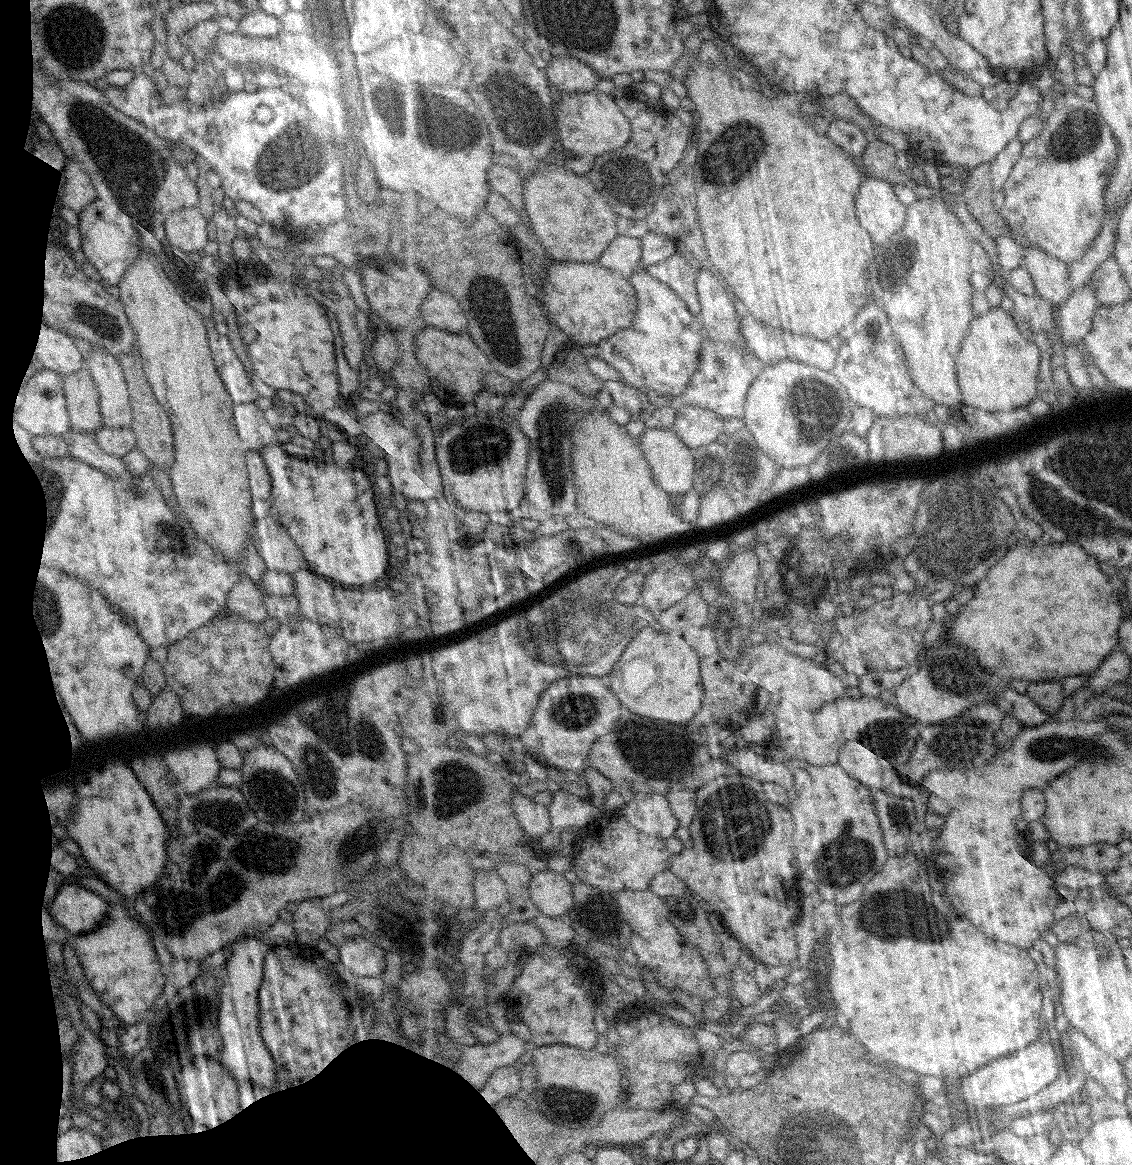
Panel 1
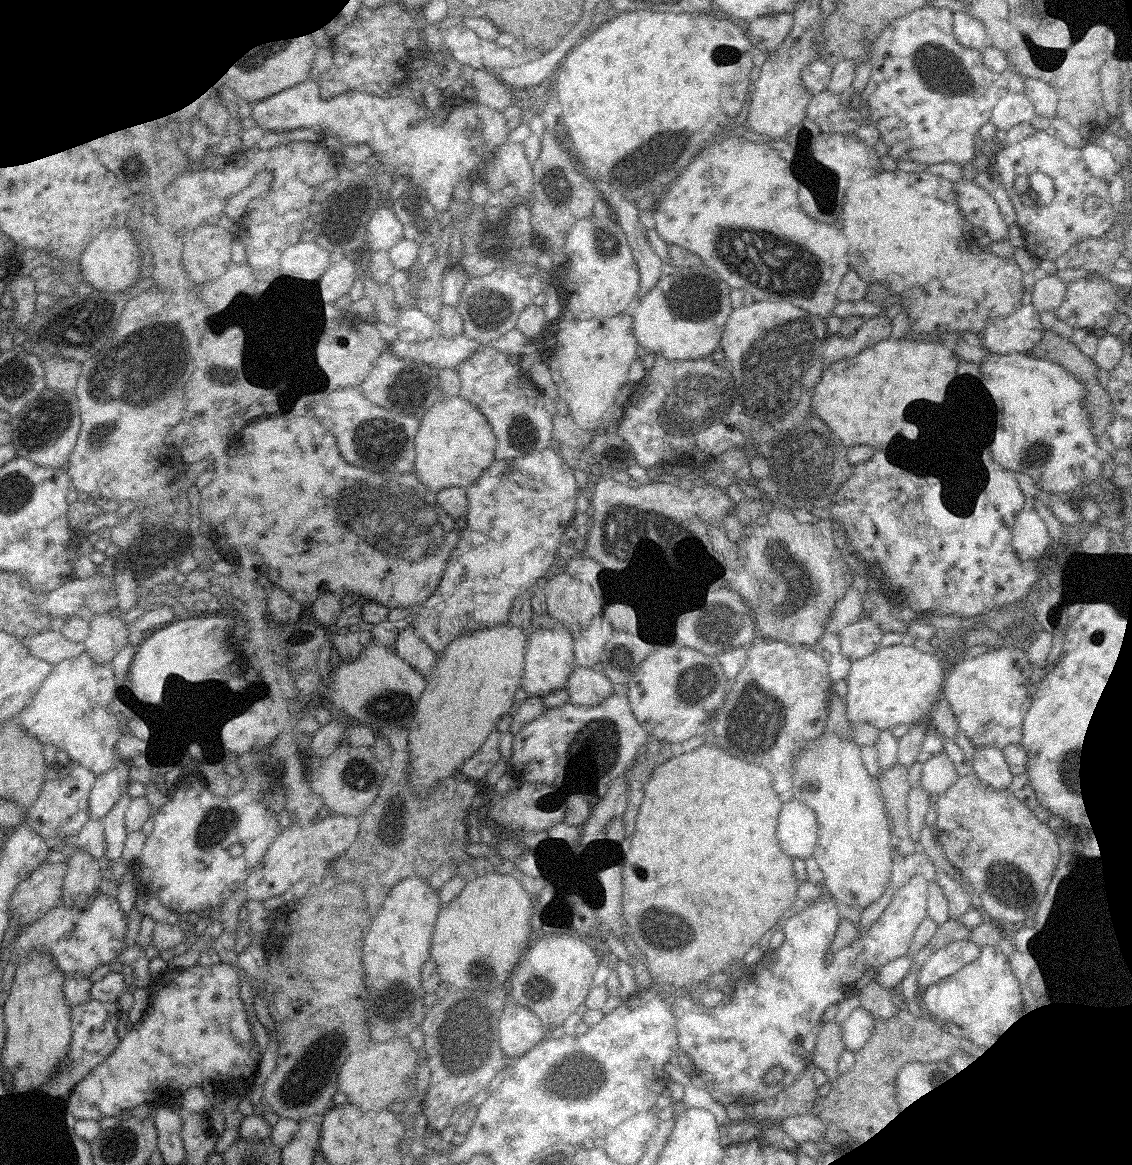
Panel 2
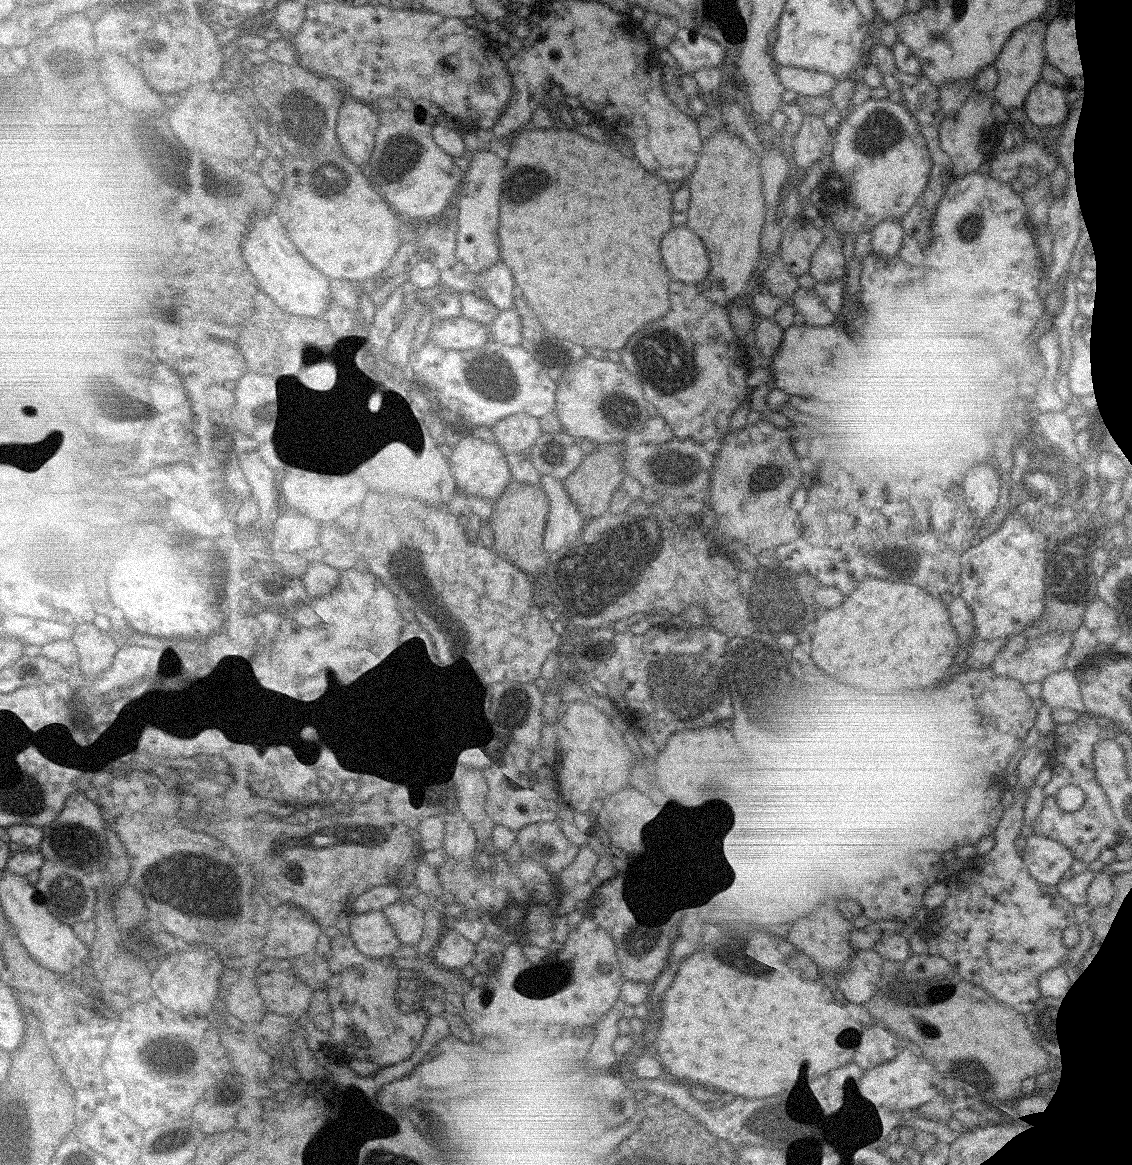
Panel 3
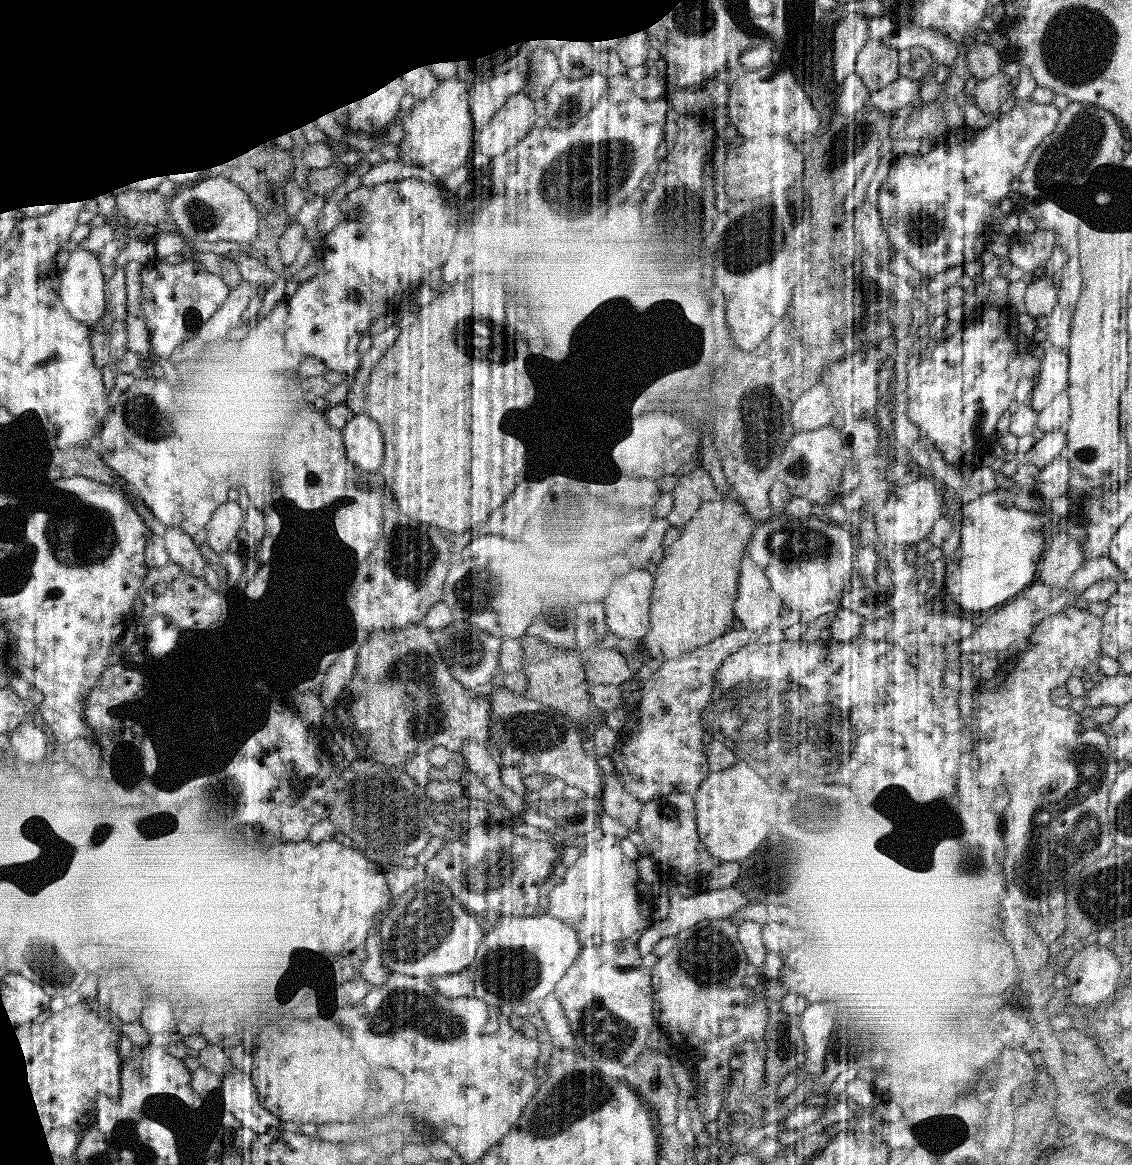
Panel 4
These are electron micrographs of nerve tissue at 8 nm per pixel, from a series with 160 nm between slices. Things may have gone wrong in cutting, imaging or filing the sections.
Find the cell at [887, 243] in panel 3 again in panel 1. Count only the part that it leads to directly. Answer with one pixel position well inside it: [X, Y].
[1075, 320]

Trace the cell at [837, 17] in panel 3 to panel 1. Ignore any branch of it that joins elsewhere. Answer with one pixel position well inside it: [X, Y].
[1005, 22]

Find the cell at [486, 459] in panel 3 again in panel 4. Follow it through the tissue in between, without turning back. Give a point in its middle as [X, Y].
[625, 608]

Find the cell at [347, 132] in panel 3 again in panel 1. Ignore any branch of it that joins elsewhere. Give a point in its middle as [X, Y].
[569, 74]

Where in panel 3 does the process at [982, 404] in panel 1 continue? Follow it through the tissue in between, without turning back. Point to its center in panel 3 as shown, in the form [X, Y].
[823, 363]

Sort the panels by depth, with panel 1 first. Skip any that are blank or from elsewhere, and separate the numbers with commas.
1, 4, 2, 3

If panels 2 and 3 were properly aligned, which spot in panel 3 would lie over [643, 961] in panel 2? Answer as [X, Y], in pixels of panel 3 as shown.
[493, 160]

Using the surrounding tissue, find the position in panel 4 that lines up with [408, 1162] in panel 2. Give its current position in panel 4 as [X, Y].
[719, 91]

